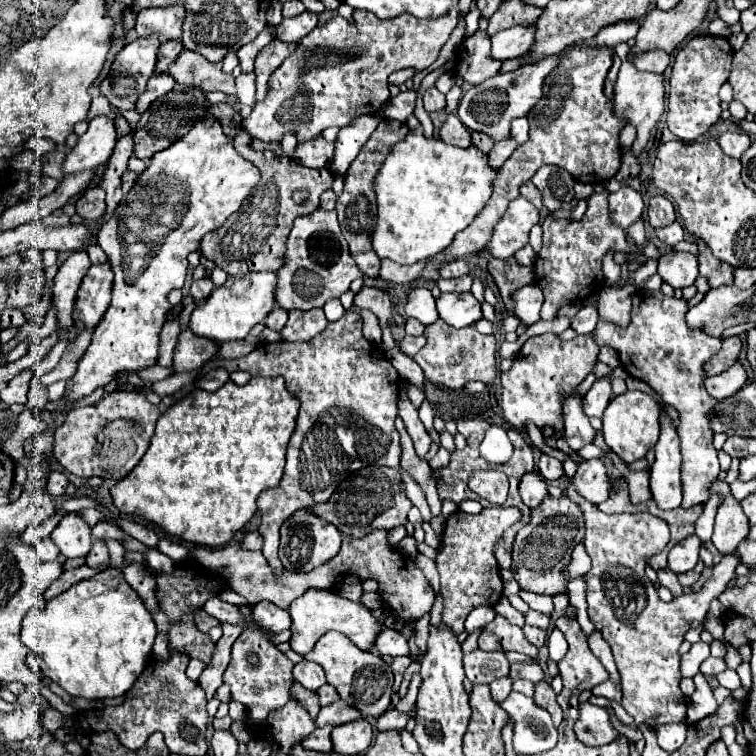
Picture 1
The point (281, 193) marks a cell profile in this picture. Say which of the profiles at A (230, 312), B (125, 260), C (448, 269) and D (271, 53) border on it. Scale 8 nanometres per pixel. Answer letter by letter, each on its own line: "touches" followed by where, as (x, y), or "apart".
A: touches (251, 272)
B: touches (244, 199)
C: apart
D: apart

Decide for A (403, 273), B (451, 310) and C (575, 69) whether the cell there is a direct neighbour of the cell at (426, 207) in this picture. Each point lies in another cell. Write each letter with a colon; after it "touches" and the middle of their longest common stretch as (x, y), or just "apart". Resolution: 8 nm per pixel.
A: touches (402, 263)
B: apart
C: touches (473, 220)

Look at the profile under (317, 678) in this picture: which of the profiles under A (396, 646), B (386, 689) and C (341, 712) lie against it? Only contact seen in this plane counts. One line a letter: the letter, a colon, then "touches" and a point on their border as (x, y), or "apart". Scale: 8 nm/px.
A: apart
B: touches (320, 666)
C: apart

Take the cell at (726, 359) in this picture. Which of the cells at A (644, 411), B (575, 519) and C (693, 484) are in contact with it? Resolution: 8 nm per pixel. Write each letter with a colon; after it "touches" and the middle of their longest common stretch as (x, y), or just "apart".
A: apart
B: apart
C: touches (712, 357)

